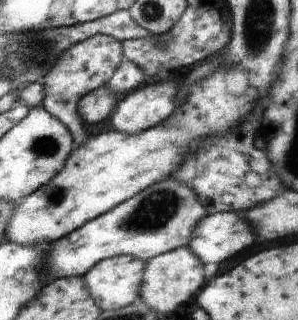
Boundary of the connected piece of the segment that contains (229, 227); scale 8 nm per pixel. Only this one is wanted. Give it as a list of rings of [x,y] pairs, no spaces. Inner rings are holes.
[[[244,213],[206,214],[193,230],[187,248],[201,260],[202,265],[220,264],[250,248],[254,242],[252,228]]]

